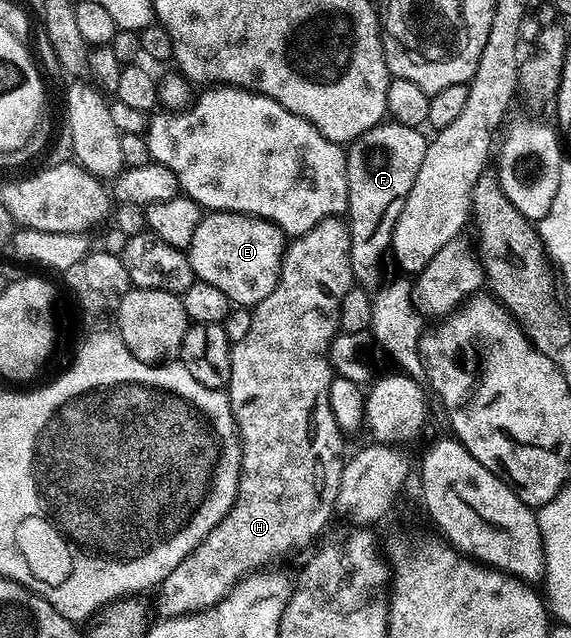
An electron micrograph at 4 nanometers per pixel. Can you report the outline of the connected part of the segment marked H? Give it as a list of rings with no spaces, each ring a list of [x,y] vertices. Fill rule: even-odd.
[[[341,217],[327,218],[287,245],[282,256],[282,275],[278,277],[278,286],[253,307],[251,331],[242,334],[230,352],[230,413],[244,447],[238,479],[240,496],[235,498],[230,511],[223,514],[218,526],[208,532],[205,540],[193,547],[187,558],[182,558],[166,571],[156,590],[159,619],[182,618],[214,606],[227,598],[247,576],[273,567],[270,566],[273,562],[305,546],[313,547],[319,541],[317,538],[321,536],[322,529],[329,524],[330,517],[336,514],[344,465],[344,432],[336,424],[336,416],[332,416],[332,404],[328,404],[332,367],[327,351],[340,330],[338,305],[353,285],[350,227]]]

